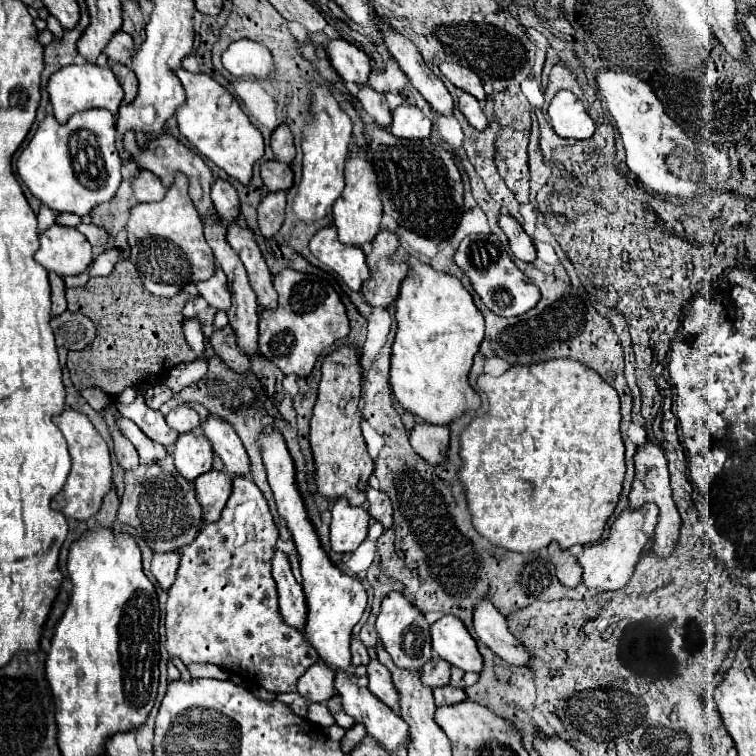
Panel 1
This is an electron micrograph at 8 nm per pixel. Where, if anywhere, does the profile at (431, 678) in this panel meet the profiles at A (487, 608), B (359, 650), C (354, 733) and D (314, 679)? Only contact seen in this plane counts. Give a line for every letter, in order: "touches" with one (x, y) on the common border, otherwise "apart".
A: apart
B: apart
C: apart
D: apart

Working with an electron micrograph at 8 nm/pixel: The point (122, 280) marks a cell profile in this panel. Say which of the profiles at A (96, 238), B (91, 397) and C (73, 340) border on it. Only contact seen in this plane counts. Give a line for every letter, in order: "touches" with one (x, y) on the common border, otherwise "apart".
A: apart
B: touches (100, 390)
C: touches (90, 320)

